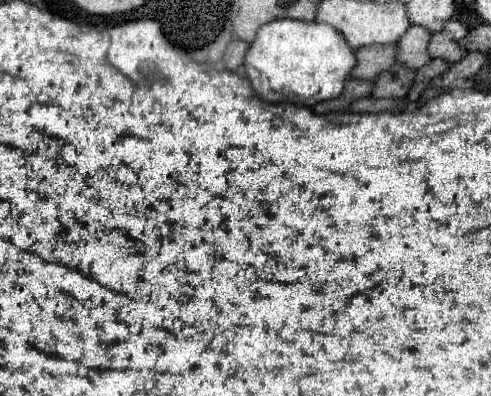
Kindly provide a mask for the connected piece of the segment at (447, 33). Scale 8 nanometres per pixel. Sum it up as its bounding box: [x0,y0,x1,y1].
[428,21,468,63]

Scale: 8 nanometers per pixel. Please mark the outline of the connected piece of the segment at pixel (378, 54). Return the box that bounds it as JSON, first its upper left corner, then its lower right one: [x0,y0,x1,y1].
[350,45,394,81]

